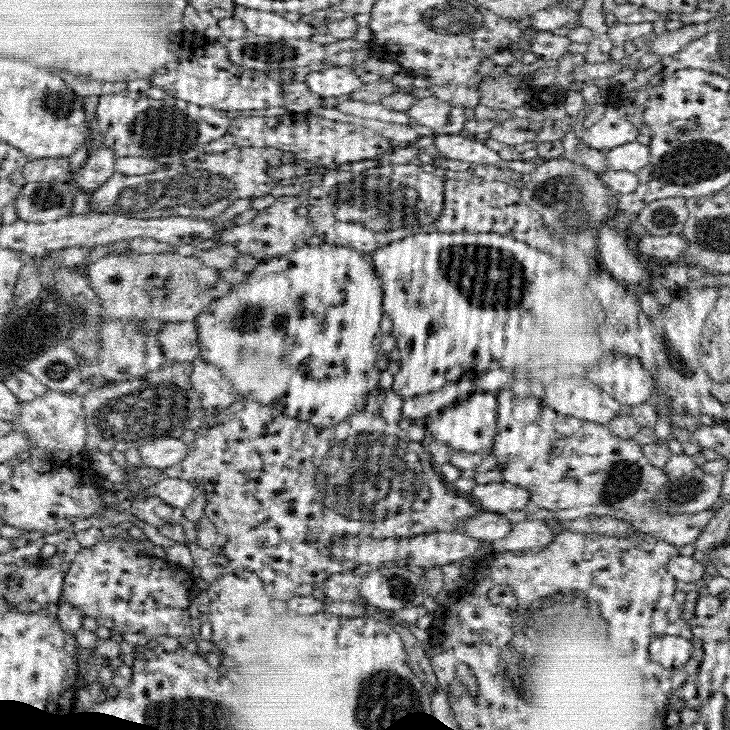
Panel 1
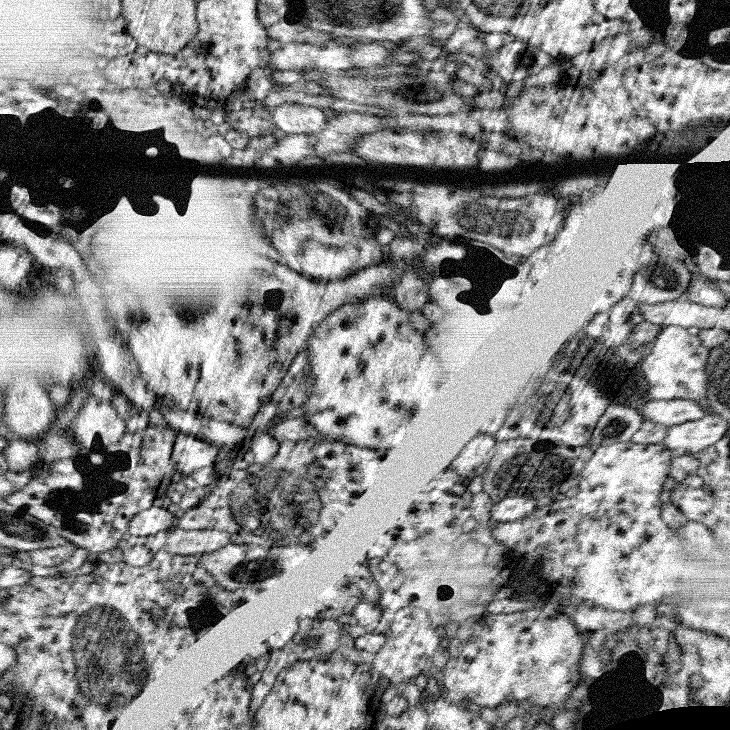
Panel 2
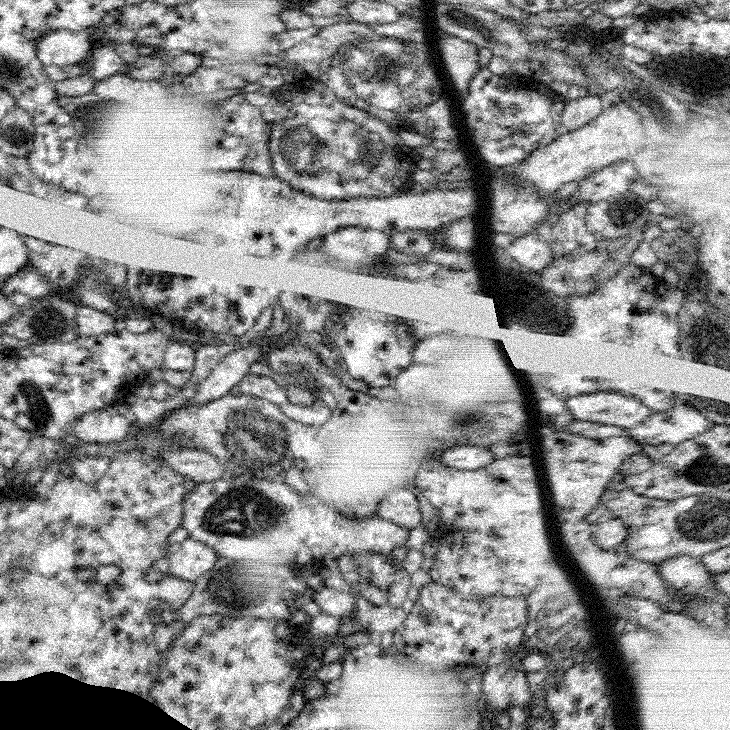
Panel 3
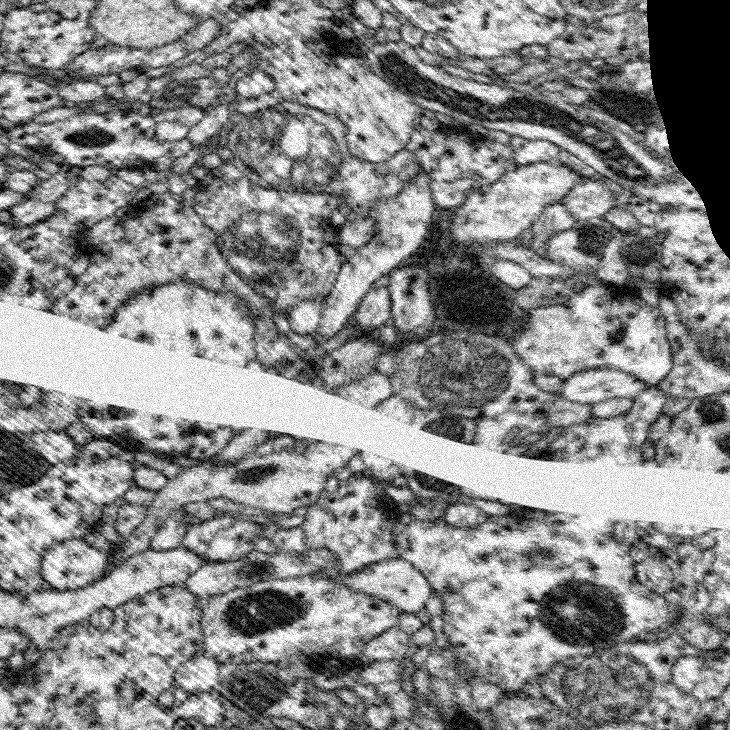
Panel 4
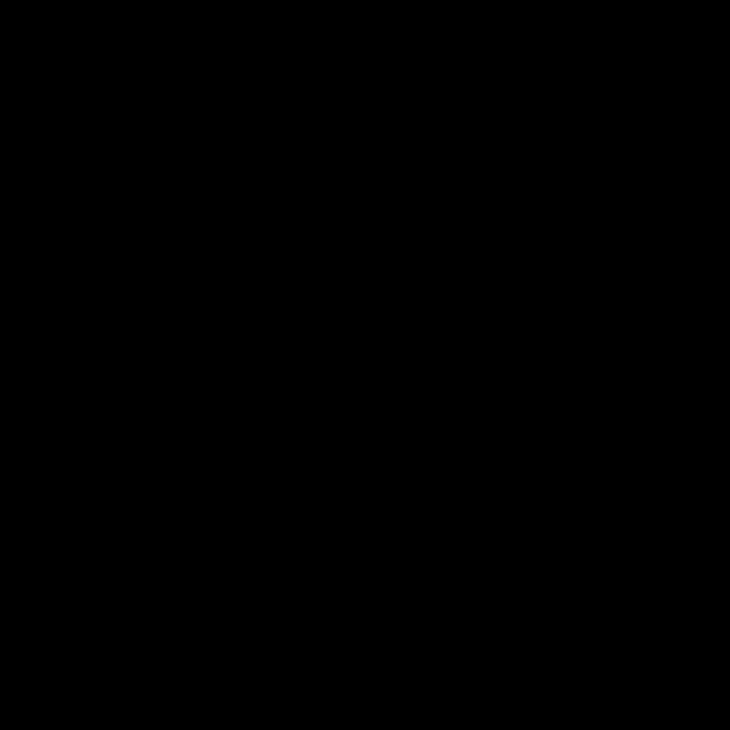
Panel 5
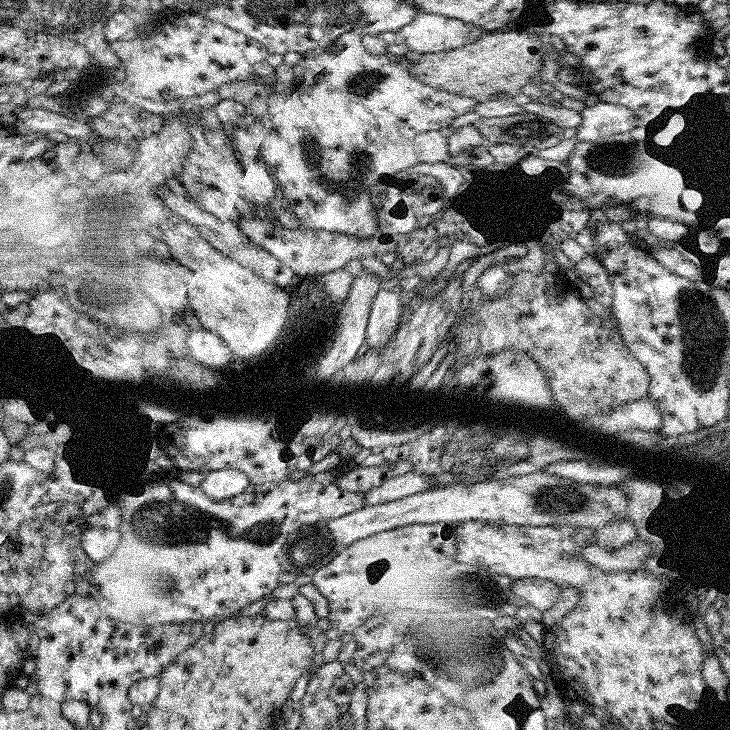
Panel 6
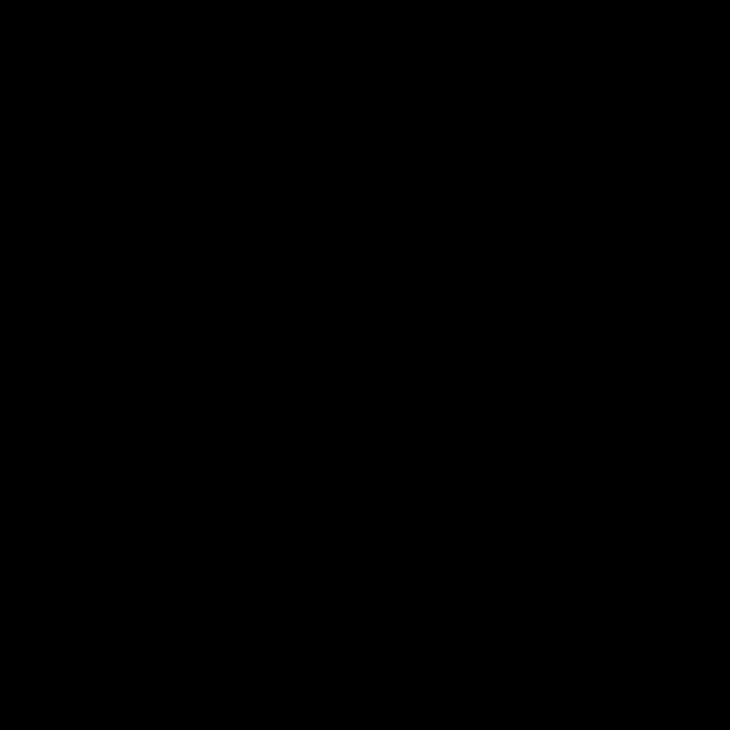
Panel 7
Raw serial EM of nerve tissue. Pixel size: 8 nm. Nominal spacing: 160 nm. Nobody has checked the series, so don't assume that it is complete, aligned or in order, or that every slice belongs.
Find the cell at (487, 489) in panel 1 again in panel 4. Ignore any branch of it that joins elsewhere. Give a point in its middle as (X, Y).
(73, 565)

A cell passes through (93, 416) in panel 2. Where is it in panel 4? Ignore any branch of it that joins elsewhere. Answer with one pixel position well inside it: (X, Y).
(53, 446)

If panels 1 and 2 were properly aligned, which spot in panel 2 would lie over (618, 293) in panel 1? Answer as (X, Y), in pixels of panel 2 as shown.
(37, 266)

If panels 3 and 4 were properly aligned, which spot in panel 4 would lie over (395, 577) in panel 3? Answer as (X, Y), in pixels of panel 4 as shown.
(415, 641)

